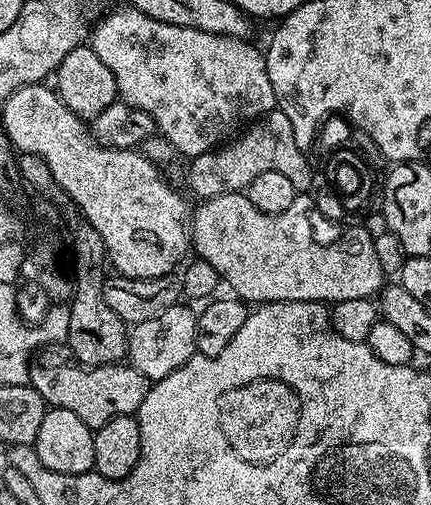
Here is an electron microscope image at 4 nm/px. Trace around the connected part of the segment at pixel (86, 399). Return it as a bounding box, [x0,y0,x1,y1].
[28,348,150,428]

